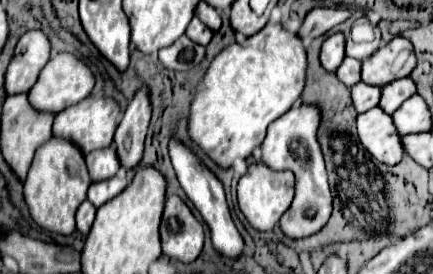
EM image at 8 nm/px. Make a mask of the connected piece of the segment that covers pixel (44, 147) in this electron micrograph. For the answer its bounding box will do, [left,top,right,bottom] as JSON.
[25,136,91,236]

